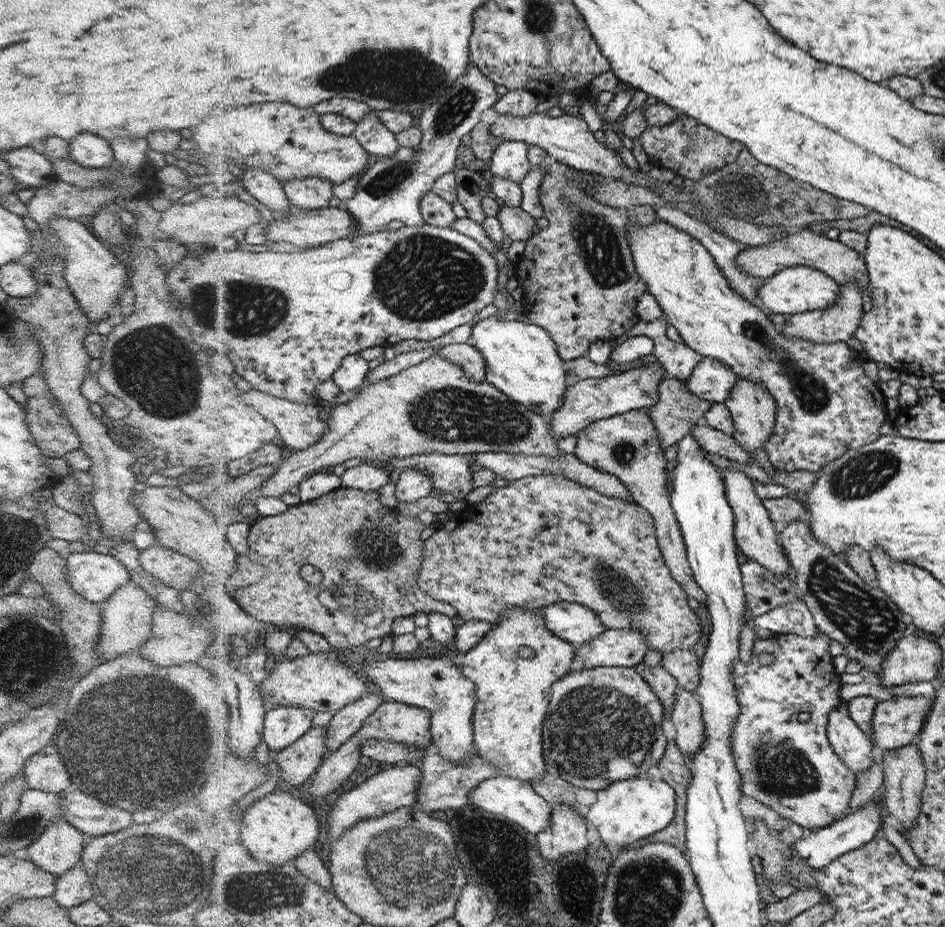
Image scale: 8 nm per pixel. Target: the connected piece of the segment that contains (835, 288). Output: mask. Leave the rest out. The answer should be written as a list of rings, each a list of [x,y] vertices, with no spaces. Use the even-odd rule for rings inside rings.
[[[791,266],[790,268],[785,268],[774,276],[770,276],[765,285],[759,288],[759,300],[762,308],[770,314],[796,315],[807,311],[829,309],[839,299],[840,284],[831,276],[828,276],[827,273],[822,272],[820,269],[810,268],[809,266]]]

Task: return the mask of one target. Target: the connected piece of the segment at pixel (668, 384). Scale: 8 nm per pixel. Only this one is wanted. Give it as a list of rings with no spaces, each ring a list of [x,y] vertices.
[[[678,379],[662,380],[657,391],[658,402],[649,409],[657,426],[661,445],[670,448],[703,421],[712,402],[698,398]]]

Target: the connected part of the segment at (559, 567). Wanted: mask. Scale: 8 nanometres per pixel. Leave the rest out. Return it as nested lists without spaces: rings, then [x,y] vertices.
[[[544,473],[543,475],[524,476],[515,481],[510,481],[506,486],[499,487],[488,495],[483,503],[486,508],[467,508],[460,512],[452,513],[445,521],[439,522],[438,531],[426,540],[426,550],[422,572],[417,578],[417,583],[433,597],[444,603],[456,605],[463,621],[478,620],[492,624],[501,622],[503,612],[514,607],[540,610],[554,602],[571,602],[588,605],[597,612],[601,621],[608,629],[640,631],[645,634],[646,648],[656,650],[666,656],[668,652],[676,650],[688,650],[688,646],[694,646],[700,638],[700,624],[694,616],[692,608],[686,602],[686,592],[681,584],[672,576],[671,569],[667,567],[666,558],[662,556],[662,547],[658,543],[658,533],[655,530],[654,518],[642,505],[629,503],[624,499],[611,497],[601,493],[592,486],[573,481],[562,475]]]

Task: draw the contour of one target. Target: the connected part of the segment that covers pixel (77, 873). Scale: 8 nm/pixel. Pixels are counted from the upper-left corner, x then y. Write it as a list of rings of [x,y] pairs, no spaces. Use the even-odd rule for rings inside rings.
[[[82,862],[74,865],[57,878],[55,901],[64,908],[71,909],[95,898],[94,884],[87,875]]]

